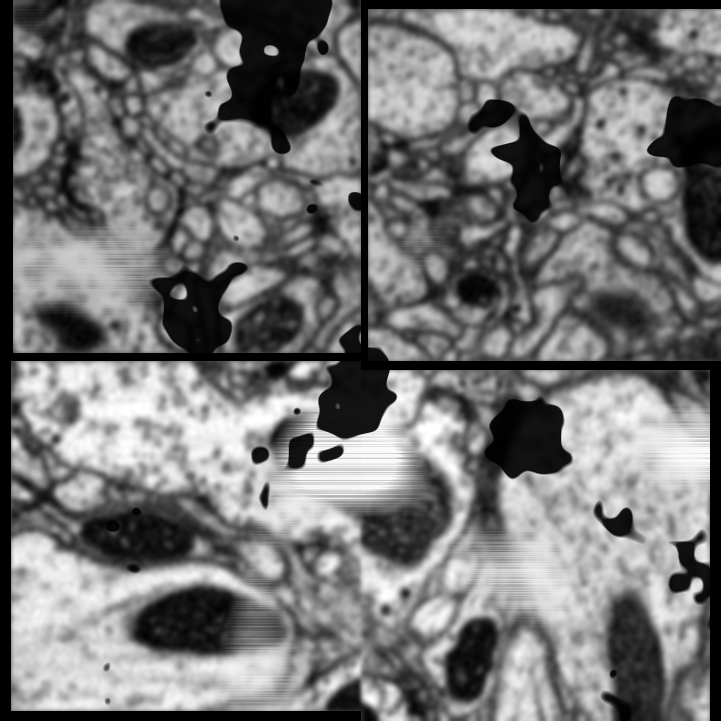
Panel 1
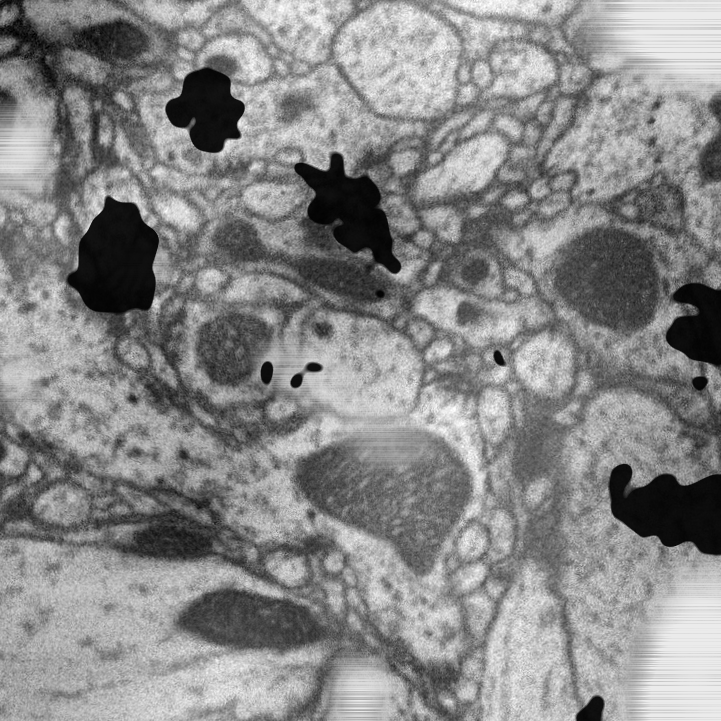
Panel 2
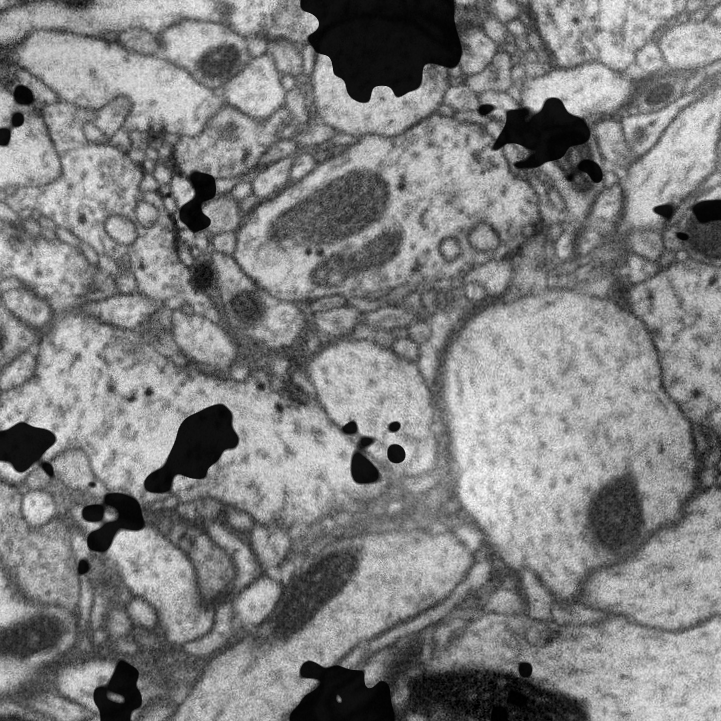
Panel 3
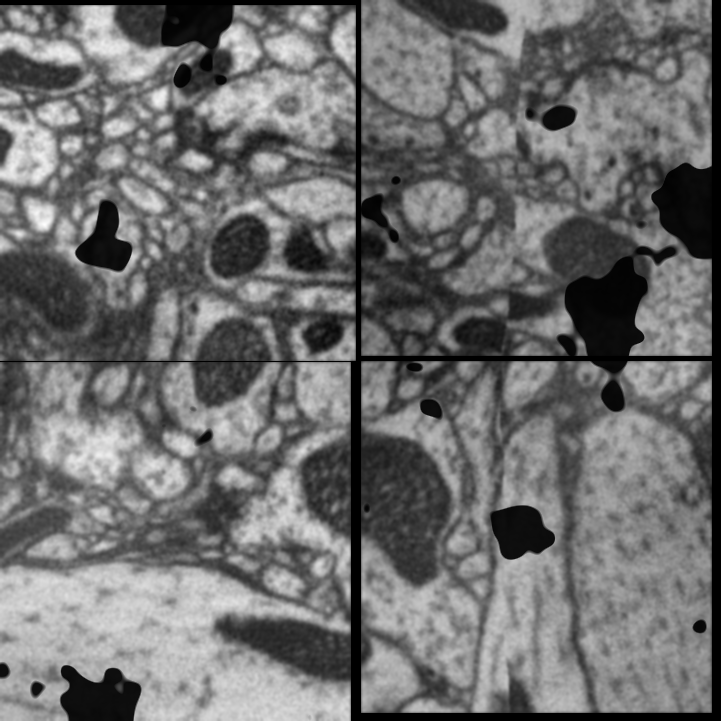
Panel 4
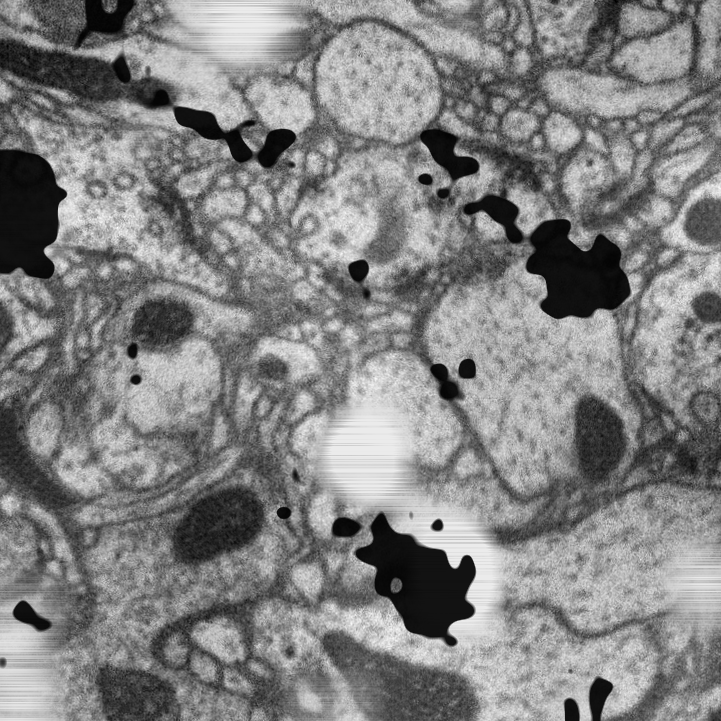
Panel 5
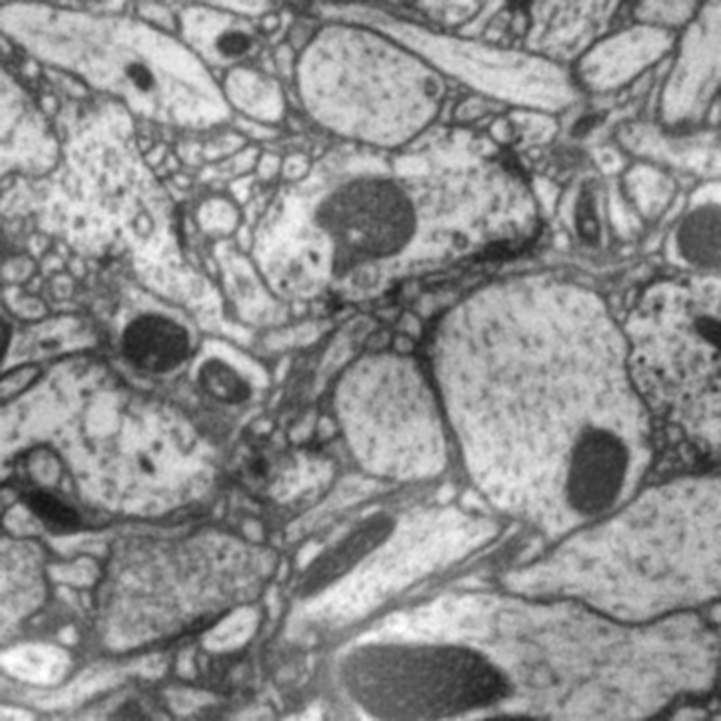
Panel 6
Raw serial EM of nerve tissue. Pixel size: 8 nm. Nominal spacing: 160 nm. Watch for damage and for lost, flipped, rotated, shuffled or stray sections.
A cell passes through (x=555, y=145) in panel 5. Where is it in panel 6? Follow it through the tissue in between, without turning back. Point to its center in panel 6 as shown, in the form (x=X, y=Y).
(x=531, y=129)

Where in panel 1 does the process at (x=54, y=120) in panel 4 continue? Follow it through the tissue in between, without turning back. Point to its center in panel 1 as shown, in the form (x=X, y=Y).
(x=111, y=69)

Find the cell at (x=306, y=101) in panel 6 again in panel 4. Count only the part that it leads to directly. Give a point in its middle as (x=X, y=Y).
(x=404, y=61)

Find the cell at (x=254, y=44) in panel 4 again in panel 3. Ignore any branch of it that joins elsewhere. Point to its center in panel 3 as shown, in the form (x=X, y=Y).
(x=256, y=91)

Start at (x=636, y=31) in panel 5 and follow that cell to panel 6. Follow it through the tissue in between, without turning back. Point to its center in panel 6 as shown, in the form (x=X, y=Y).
(x=672, y=9)

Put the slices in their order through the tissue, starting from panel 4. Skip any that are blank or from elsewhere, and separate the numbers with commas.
4, 2, 1, 3, 6, 5

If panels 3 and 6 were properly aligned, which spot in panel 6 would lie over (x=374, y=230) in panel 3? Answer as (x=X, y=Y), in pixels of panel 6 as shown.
(x=376, y=231)

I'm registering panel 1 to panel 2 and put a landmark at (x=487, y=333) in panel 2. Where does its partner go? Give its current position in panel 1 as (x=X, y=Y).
(x=493, y=348)

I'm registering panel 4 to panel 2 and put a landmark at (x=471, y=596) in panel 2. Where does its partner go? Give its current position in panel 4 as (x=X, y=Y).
(x=464, y=600)

